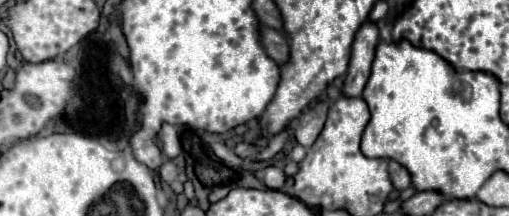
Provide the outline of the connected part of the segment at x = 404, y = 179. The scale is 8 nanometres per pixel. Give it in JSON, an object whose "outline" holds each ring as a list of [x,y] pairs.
{"outline":[[[388,161],[388,165],[390,165],[390,179],[392,179],[392,185],[398,189],[398,191],[402,191],[402,189],[406,189],[412,181],[410,181],[410,173],[406,171],[406,167],[402,167],[398,161]]]}

